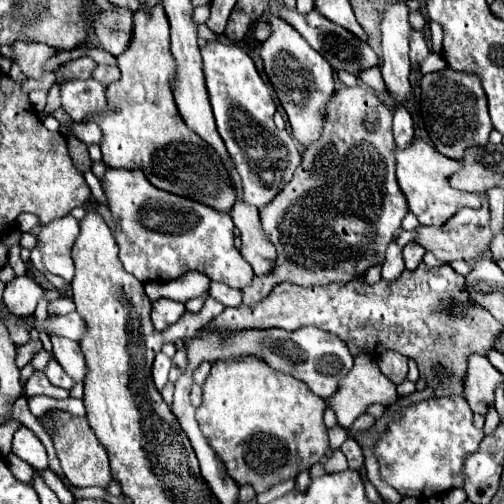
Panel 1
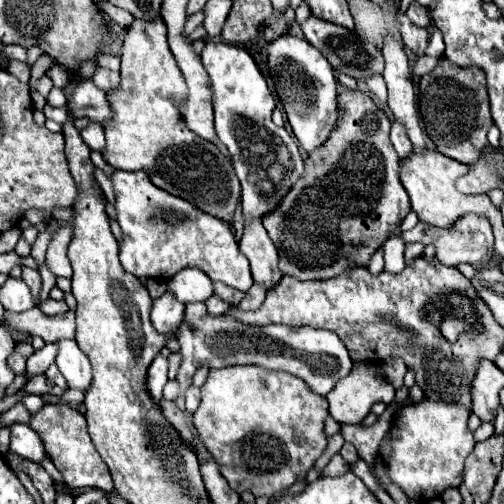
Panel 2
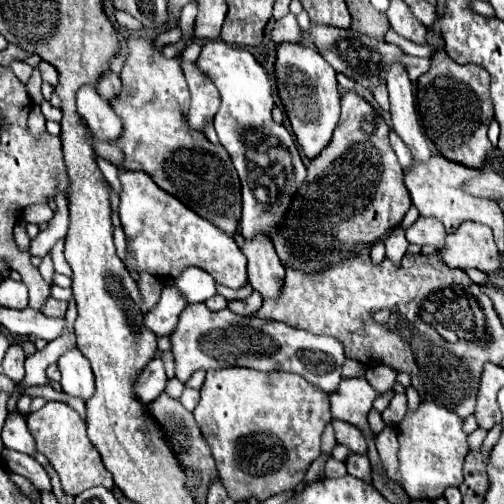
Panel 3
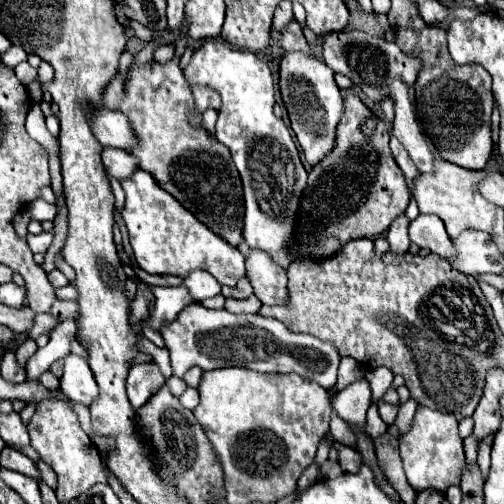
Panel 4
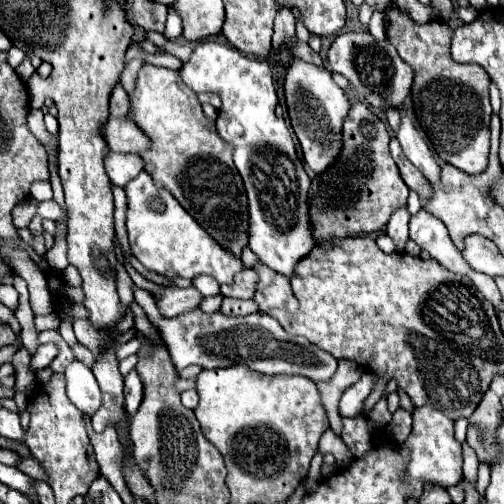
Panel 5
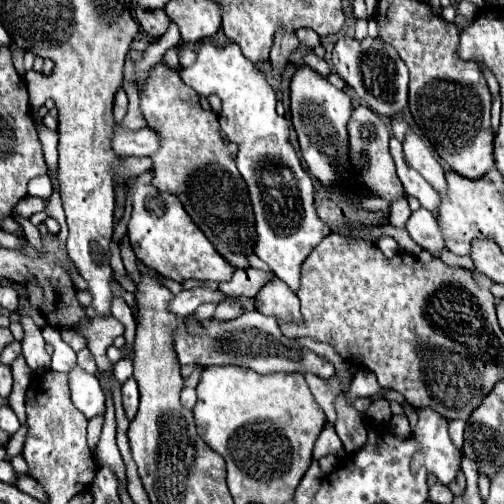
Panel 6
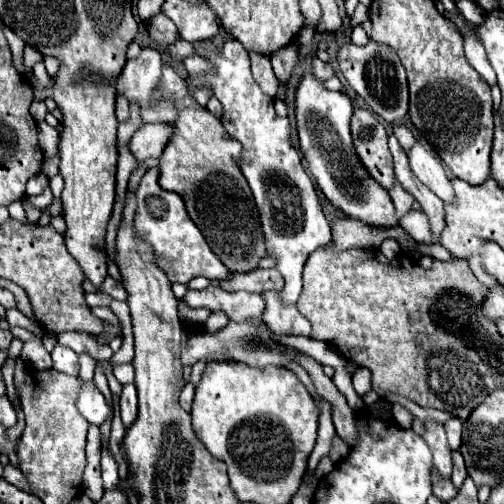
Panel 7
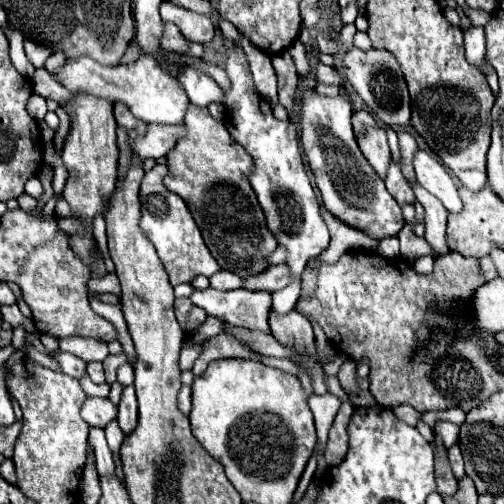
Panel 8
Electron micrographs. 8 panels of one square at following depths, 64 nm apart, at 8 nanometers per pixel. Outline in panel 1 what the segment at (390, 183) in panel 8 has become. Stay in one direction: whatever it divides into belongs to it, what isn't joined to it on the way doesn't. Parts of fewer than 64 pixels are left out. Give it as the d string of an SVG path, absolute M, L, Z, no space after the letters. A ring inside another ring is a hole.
M390 244L388 252L386 252L386 260L382 264L382 280L394 282L394 280L398 280L402 270L404 270L402 252L400 252L400 248L396 244Z

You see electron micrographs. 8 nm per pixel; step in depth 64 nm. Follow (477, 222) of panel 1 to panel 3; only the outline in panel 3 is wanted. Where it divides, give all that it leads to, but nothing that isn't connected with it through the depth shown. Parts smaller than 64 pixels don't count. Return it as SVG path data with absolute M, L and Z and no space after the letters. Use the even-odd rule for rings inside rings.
M464 222L456 232L448 234L438 254L444 264L460 270L478 268L482 272L494 272L502 266L492 230L486 228L486 224L476 222Z

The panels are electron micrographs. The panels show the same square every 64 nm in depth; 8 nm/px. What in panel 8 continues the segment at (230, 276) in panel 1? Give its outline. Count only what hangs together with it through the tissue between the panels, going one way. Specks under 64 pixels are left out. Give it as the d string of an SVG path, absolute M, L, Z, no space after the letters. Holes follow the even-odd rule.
M156 164L150 172L146 172L146 176L142 180L142 186L140 186L140 204L142 204L140 228L148 236L148 240L154 244L154 248L170 276L172 286L182 284L182 282L192 282L200 274L210 278L212 274L220 272L222 268L208 252L208 246L204 244L202 234L198 230L192 214L188 212L184 200L180 200L180 196L176 196L174 192L166 190L166 186L162 184L162 178L166 174L168 174L166 166Z

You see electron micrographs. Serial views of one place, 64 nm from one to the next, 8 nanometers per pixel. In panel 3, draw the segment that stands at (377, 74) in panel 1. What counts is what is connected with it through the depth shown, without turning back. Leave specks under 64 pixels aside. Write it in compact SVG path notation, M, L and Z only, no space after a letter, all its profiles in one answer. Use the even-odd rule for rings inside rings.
M384 82L376 84L376 88L372 88L372 94L374 94L376 102L382 106L382 110L388 110L388 92L386 92L386 84L384 84Z

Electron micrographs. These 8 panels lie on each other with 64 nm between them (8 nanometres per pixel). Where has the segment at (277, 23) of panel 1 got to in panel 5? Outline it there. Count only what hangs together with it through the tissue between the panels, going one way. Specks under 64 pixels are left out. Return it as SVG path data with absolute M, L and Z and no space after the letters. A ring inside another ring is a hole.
M292 58L292 62L286 68L284 94L286 94L286 106L288 106L288 116L290 116L292 128L302 146L304 162L316 174L320 174L340 154L342 122L348 114L350 102L348 102L346 94L334 84L332 74L326 68L304 62L300 58Z

